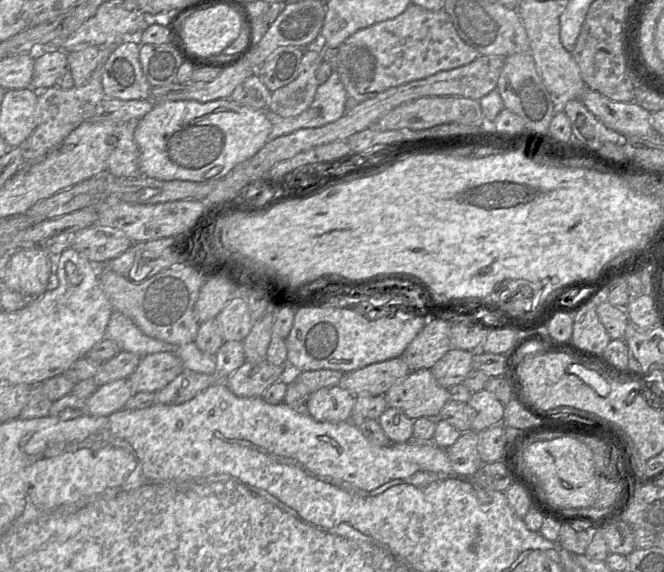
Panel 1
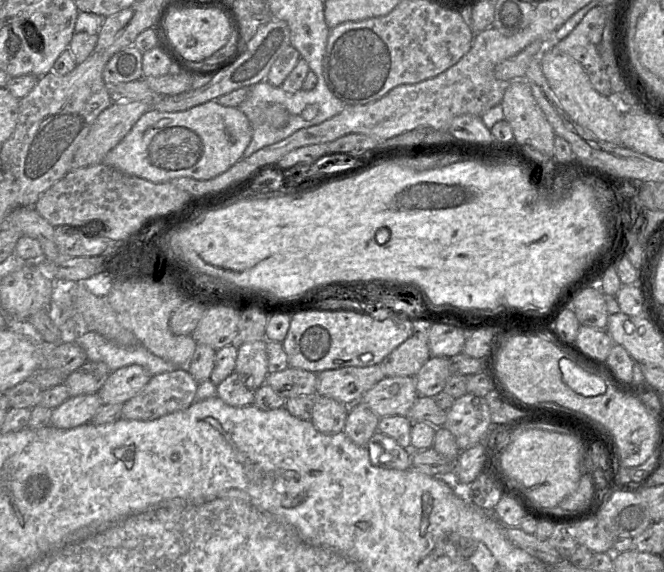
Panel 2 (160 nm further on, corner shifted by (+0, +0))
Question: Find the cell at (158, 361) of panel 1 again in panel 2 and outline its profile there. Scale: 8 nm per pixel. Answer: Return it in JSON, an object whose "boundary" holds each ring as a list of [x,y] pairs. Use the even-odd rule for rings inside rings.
{"boundary":[[[129,365],[112,372],[97,392],[103,405],[123,404],[133,398],[152,375],[140,365]]]}

